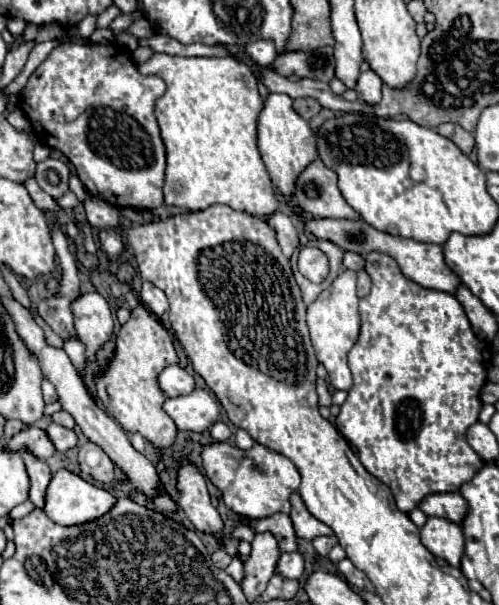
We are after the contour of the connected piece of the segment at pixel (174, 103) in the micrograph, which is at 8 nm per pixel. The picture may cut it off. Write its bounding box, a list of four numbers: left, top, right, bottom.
[139,54,279,218]

